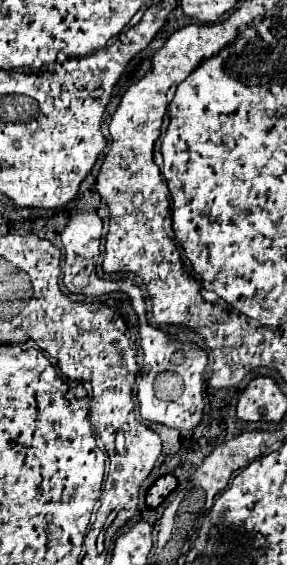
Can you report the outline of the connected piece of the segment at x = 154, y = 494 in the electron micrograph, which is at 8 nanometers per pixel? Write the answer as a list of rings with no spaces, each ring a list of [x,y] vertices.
[[[171,474],[161,476],[161,478],[159,478],[155,484],[151,484],[149,490],[147,490],[147,496],[145,496],[147,506],[149,506],[149,508],[157,508],[157,506],[165,500],[165,496],[167,496],[171,490],[175,490],[175,486],[177,486],[177,478],[175,478],[175,476],[171,476]]]

